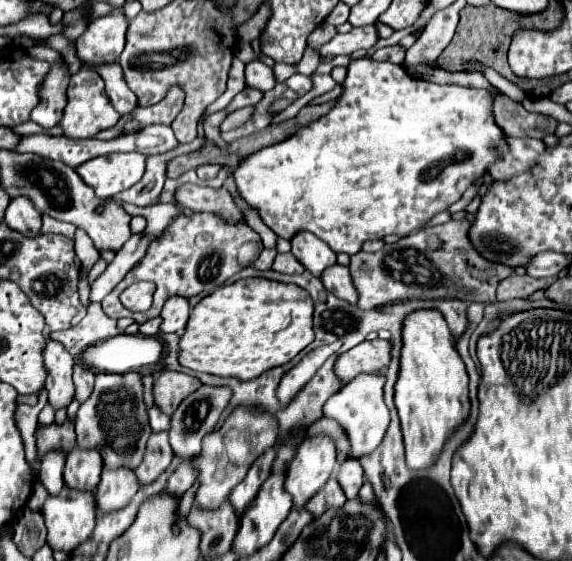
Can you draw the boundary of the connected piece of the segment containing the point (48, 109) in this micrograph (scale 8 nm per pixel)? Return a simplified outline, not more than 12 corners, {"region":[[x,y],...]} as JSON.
{"region":[[67,63],[51,65],[43,103],[31,119],[43,129],[61,121],[67,105]]}

